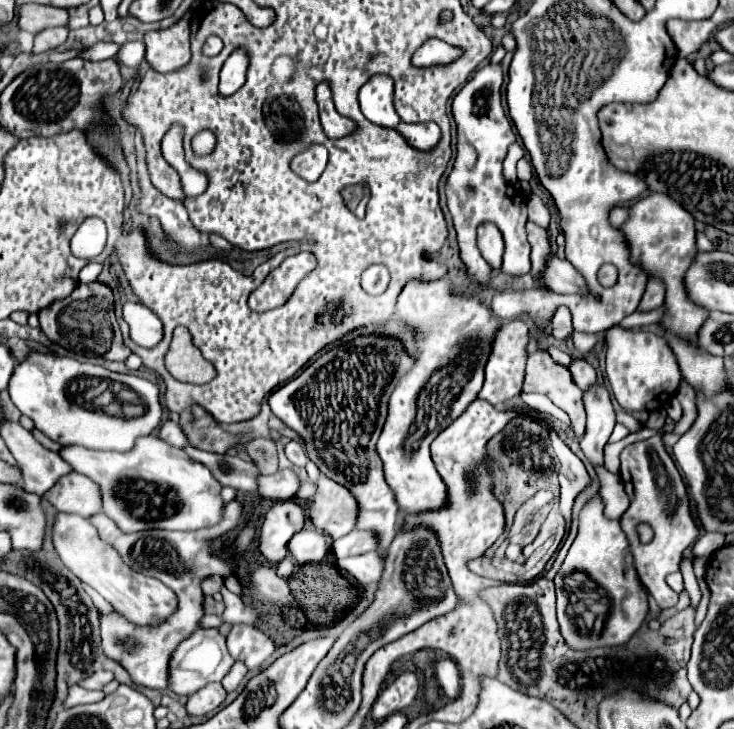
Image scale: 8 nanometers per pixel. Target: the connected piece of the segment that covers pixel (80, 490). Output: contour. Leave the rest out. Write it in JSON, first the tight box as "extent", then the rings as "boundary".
{"extent":[45,472,103,518],"boundary":[[[71,472],[61,478],[45,496],[59,512],[91,518],[103,510],[99,486],[79,472]]]}

